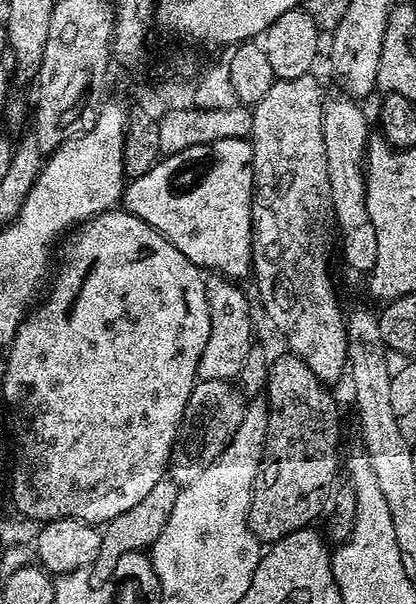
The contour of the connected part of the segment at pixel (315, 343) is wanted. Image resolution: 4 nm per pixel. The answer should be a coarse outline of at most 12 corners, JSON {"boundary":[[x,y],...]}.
{"boundary":[[324,93],[253,105],[251,273],[324,383],[347,365],[327,266]]}

